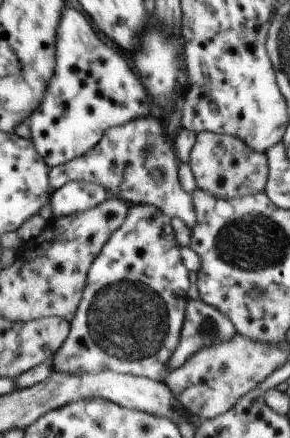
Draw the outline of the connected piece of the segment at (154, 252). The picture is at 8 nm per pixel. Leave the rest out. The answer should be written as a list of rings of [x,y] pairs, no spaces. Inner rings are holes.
[[[130,204],[123,225],[89,266],[67,339],[51,358],[53,371],[115,370],[164,382],[169,375],[167,361],[181,339],[190,284],[171,219],[154,205]]]

